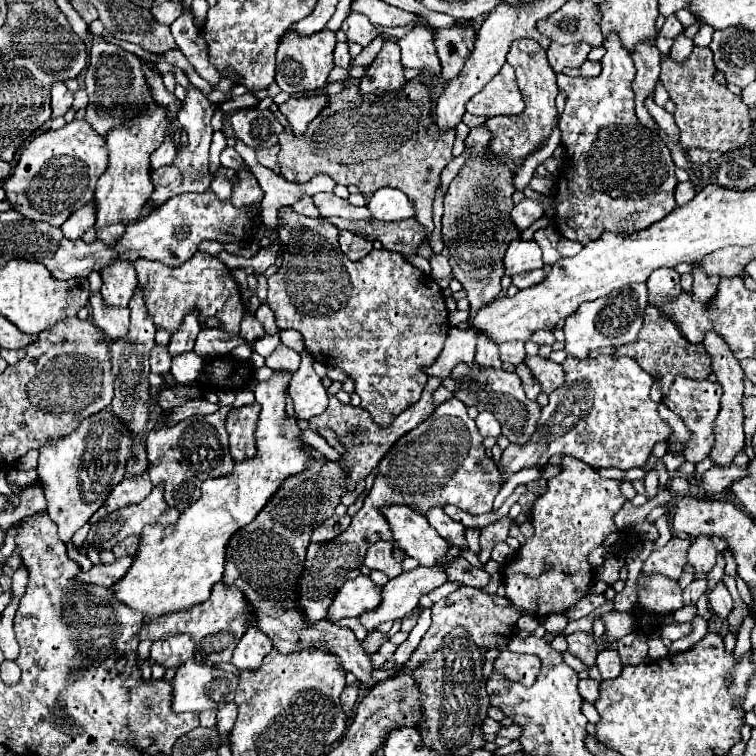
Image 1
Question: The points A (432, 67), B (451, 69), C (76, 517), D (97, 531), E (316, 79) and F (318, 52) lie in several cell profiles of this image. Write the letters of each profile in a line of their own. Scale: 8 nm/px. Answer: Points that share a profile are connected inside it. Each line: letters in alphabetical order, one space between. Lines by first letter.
A
B
C
D
E F

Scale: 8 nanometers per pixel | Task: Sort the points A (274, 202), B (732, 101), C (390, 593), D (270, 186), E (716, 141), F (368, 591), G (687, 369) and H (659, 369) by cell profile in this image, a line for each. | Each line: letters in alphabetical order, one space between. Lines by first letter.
A D
B E
C
F
G H

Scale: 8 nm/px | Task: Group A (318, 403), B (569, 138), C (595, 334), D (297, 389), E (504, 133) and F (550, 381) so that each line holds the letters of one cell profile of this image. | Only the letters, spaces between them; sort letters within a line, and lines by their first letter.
A D
B
C
E
F

